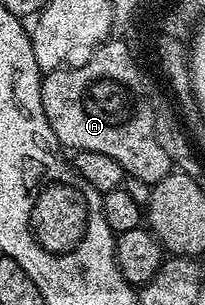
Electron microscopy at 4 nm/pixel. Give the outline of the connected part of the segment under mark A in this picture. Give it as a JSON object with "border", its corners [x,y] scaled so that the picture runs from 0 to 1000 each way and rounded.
{"border":[[[546,125],[468,154],[415,213],[224,236],[205,249],[200,344],[293,485],[512,502],[512,515],[551,515],[620,574],[751,607],[839,561],[756,469],[683,315],[639,311],[620,289],[673,279],[678,220],[654,174],[600,141],[595,125]]]}

